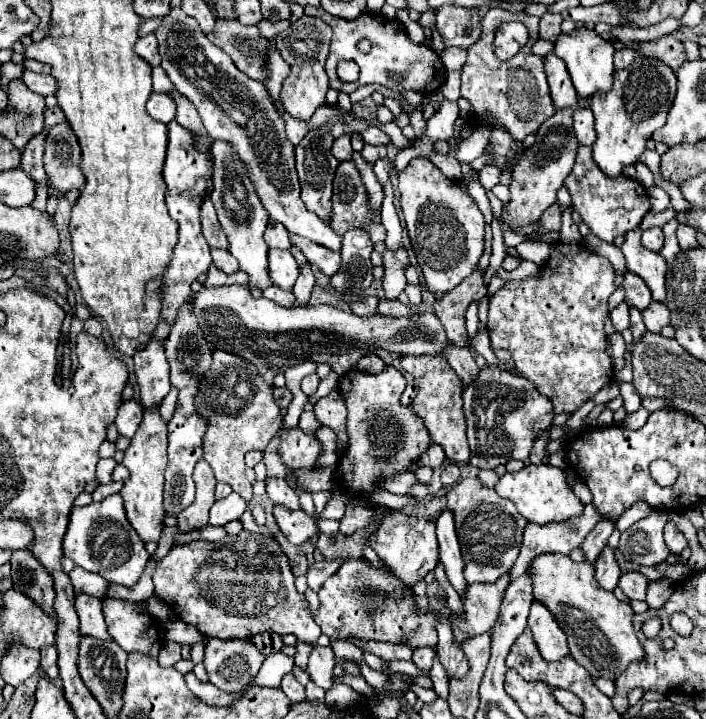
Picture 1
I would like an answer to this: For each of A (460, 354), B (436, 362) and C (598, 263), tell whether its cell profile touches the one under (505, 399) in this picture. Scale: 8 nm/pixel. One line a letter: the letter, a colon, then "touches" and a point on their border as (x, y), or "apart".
A: touches (474, 379)
B: touches (466, 426)
C: touches (537, 389)

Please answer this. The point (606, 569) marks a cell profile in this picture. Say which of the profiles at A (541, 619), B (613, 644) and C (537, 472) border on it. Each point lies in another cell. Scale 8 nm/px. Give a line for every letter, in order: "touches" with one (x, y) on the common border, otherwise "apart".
A: apart
B: touches (598, 581)
C: apart

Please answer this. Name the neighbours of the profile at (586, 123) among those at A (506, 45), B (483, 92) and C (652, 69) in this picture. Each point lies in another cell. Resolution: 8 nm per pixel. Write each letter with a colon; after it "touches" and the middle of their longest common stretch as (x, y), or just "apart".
A: apart
B: apart
C: touches (594, 125)

